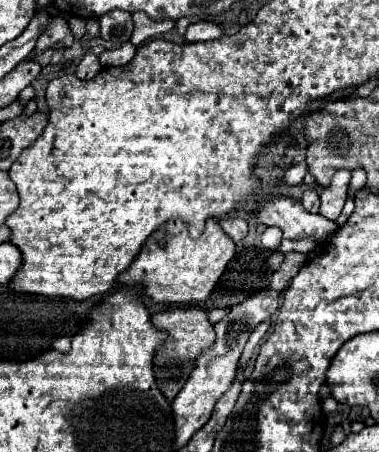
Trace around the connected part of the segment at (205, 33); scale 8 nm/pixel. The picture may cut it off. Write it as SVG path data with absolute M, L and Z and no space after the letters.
M197 22L197 24L189 24L187 32L185 32L185 40L187 42L205 42L205 40L215 40L221 36L219 26L211 24L211 22Z

